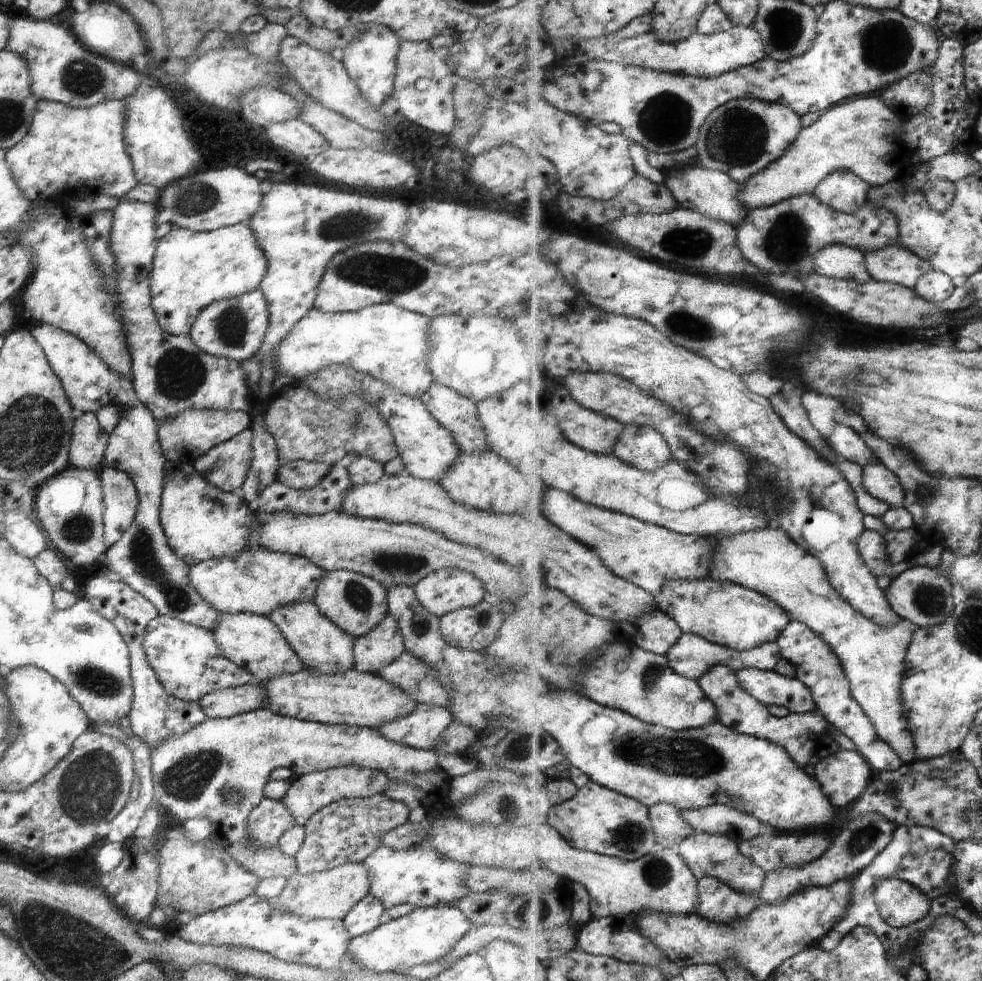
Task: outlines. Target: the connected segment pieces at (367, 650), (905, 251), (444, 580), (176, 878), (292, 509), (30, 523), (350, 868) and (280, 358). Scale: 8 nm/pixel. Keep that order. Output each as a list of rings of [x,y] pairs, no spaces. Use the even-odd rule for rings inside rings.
[[[387,614],[384,620],[368,634],[355,639],[353,648],[354,668],[365,673],[378,674],[385,666],[392,664],[404,651],[406,650],[398,623],[392,615]]]
[[[902,244],[866,253],[867,263],[874,278],[898,283],[913,289],[923,276],[935,269],[933,262],[923,259]]]
[[[446,567],[429,573],[414,588],[418,602],[438,618],[458,609],[476,606],[485,600],[486,594],[479,578]]]
[[[182,826],[166,830],[162,846],[157,848],[159,859],[159,875],[157,890],[157,908],[168,913],[191,912],[197,917],[236,904],[247,896],[254,895],[259,878],[244,870],[229,854],[228,851],[218,850],[218,847],[206,838],[198,844],[192,844],[185,836]]]
[[[354,453],[345,454],[342,459],[330,466],[331,469],[328,471],[328,474],[326,474],[322,480],[319,480],[316,486],[309,489],[293,489],[281,485],[276,480],[262,491],[254,507],[258,513],[264,515],[271,515],[272,513],[280,511],[310,516],[323,515],[330,511],[338,511],[344,498],[344,491],[352,486],[347,471],[347,465],[358,457],[359,456]]]
[[[20,511],[5,514],[4,536],[14,550],[26,558],[36,558],[48,546],[46,534],[35,518],[27,517]]]
[[[363,862],[346,863],[330,870],[303,875],[299,872],[287,878],[280,893],[280,908],[290,914],[312,919],[340,919],[352,910],[352,907],[369,895],[371,889],[371,870]]]
[[[394,303],[336,314],[312,308],[278,345],[275,378],[287,374],[296,383],[324,367],[342,365],[372,375],[402,394],[420,398],[433,383],[428,366],[432,325],[431,318]]]

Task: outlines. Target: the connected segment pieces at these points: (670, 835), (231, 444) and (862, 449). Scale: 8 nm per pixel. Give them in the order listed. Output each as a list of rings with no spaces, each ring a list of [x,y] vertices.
[[[660,803],[651,807],[651,817],[657,834],[658,849],[676,849],[677,846],[694,833],[695,826],[685,819],[683,809],[675,804]]]
[[[248,427],[234,438],[211,448],[193,462],[196,472],[220,490],[237,493],[252,460],[253,430]]]
[[[850,428],[834,431],[827,441],[838,455],[846,457],[864,468],[882,462],[864,437]]]

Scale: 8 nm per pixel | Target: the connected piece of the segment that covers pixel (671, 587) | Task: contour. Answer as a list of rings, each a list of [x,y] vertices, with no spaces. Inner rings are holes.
[[[712,578],[702,580],[670,581],[662,593],[656,596],[658,608],[672,615],[685,633],[696,633],[739,651],[778,642],[793,618],[776,599],[752,590],[742,583]]]

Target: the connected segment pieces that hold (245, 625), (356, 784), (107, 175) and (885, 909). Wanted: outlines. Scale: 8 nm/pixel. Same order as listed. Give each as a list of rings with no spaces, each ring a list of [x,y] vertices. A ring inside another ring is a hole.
[[[219,613],[212,634],[224,658],[236,666],[244,667],[261,684],[271,678],[304,669],[300,657],[292,650],[270,617],[252,613]]]
[[[357,766],[336,767],[325,771],[314,771],[294,777],[287,795],[281,800],[300,826],[305,826],[308,819],[321,808],[341,798],[366,798],[384,793],[388,779],[382,771],[361,769]]]
[[[38,98],[32,118],[26,136],[5,151],[12,178],[30,202],[45,200],[65,207],[72,196],[80,193],[92,194],[94,197],[104,194],[122,200],[125,194],[139,183],[133,171],[131,158],[125,151],[123,101],[108,101],[78,108]]]
[[[899,878],[879,882],[877,901],[883,917],[898,928],[923,921],[933,907],[933,900],[926,892]]]

